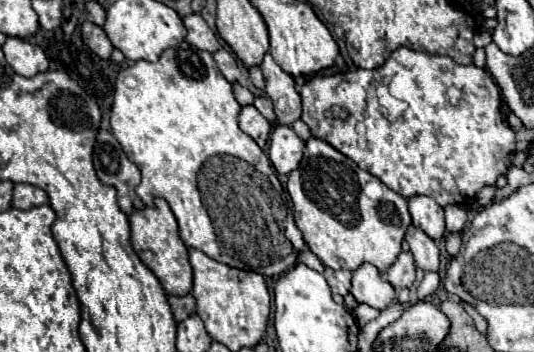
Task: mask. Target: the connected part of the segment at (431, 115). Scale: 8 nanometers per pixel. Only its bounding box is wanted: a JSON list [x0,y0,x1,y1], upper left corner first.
[300,47,516,207]

